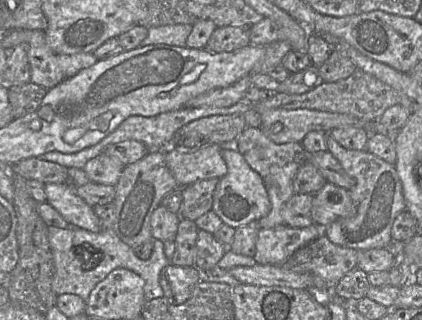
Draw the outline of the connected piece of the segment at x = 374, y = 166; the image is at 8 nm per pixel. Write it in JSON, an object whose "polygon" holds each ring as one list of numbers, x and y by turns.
{"polygon":[[326,133,328,151,340,162,344,170,355,179,350,196,356,207,353,216,338,219,323,229,323,233,335,245,366,251,388,248,392,242,391,229,397,215,406,210,402,182,395,165,390,164,369,151,349,150,341,146]]}

